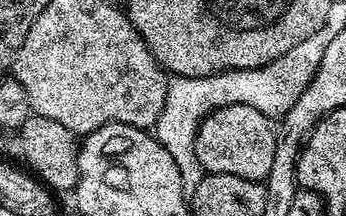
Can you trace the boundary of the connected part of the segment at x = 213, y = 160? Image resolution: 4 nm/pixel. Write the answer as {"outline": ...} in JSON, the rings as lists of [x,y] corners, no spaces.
{"outline":[[[224,106],[203,118],[196,134],[196,158],[207,173],[236,174],[236,178],[265,181],[272,162],[276,162],[276,128],[271,117],[252,110],[252,106]]]}

